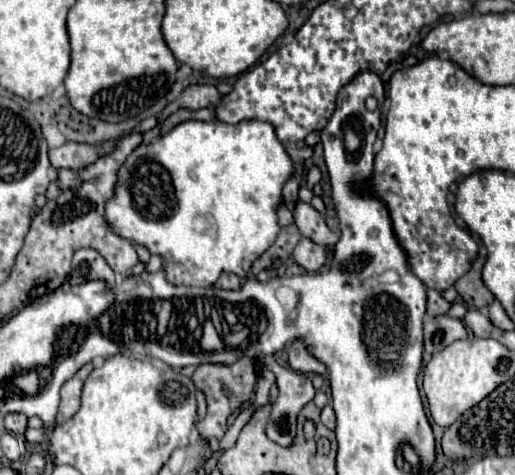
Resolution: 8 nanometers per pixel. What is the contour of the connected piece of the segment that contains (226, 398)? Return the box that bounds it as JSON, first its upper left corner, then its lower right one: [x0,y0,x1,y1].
[193,358,259,440]

